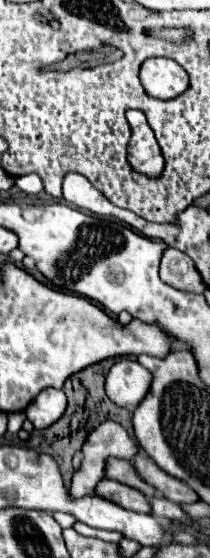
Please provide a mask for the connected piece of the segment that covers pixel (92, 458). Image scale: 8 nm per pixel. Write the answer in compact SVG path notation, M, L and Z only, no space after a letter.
M116 421L100 423L86 439L80 469L74 473L70 492L77 498L92 494L96 485L104 479L104 463L108 457L132 459L138 453L138 443Z

